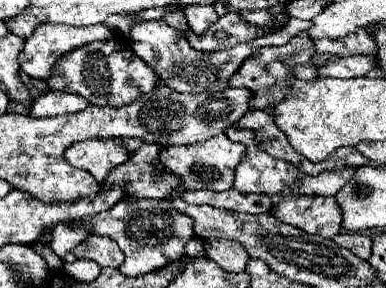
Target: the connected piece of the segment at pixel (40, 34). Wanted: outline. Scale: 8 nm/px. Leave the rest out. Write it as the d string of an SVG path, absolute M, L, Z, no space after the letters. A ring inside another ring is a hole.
M41 23L37 25L37 29L33 31L31 37L27 37L23 51L19 53L19 67L33 79L45 79L49 77L53 65L57 63L59 57L63 57L65 53L91 43L91 41L105 41L105 39L113 39L115 35L101 23L101 25L93 25L93 27L71 27L71 25L49 25L49 23Z

